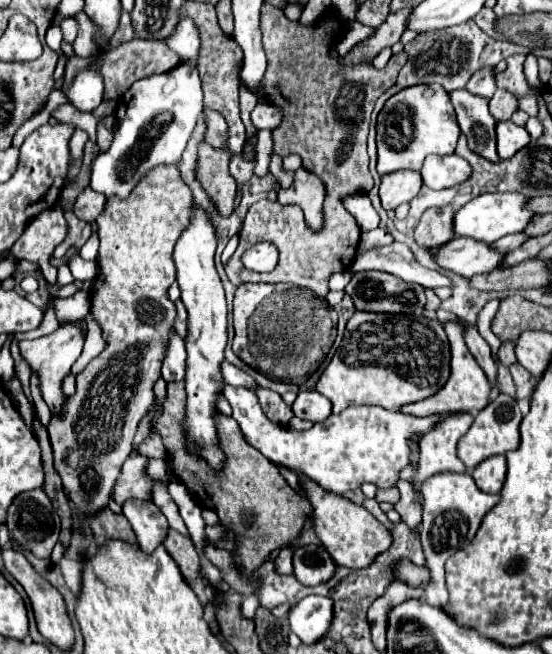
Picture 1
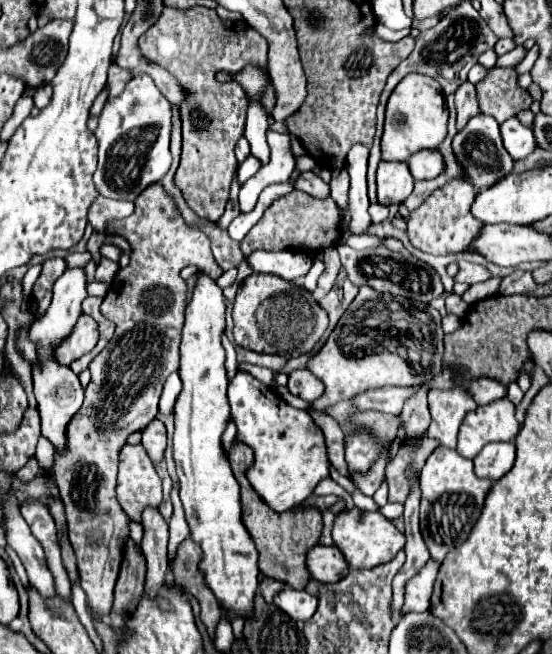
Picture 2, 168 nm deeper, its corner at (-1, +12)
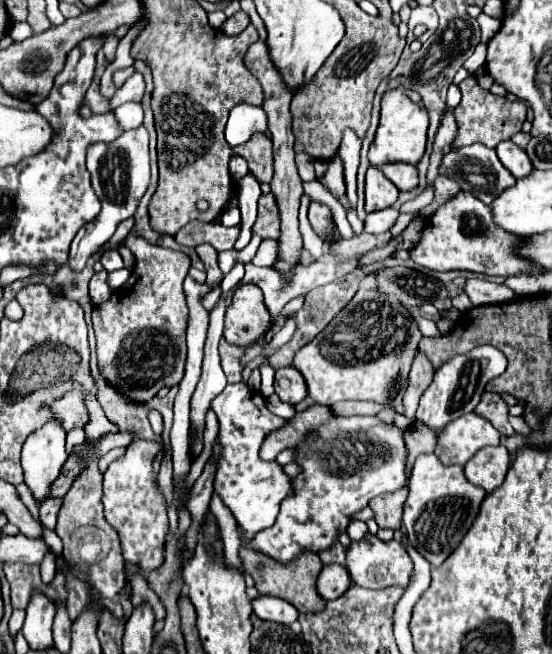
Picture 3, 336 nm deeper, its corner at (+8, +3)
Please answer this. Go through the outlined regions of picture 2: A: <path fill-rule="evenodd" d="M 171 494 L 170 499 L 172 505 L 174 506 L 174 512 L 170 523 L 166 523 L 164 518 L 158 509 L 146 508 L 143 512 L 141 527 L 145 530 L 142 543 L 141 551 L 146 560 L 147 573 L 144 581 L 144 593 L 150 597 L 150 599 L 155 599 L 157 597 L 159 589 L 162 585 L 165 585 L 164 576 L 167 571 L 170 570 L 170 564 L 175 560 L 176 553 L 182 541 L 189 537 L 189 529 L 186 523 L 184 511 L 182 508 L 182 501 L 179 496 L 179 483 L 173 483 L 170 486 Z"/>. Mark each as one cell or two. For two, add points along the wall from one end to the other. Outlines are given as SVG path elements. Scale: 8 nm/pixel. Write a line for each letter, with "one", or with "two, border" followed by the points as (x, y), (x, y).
A: two, border (168, 524), (166, 554), (169, 564)

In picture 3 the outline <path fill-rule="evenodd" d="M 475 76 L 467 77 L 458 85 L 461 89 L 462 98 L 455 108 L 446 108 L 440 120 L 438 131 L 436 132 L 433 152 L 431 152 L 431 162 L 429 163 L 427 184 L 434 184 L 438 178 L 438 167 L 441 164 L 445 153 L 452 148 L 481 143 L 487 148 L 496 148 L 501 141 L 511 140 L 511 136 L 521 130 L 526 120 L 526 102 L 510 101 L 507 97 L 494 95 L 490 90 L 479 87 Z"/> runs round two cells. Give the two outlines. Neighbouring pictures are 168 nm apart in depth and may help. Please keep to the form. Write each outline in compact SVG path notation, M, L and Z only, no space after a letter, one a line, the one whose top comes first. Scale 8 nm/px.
M475 76L467 77L458 85L461 89L462 98L453 113L458 125L457 138L454 140L452 149L473 143L481 143L487 148L496 148L501 141L511 140L511 136L521 130L526 120L526 102L510 101L507 97L494 95L490 90L479 87Z
M446 108L436 132L433 152L430 155L431 162L427 171L427 184L429 186L434 184L435 179L439 177L438 167L441 164L442 158L452 148L454 140L457 138L458 125L453 110L454 108Z

